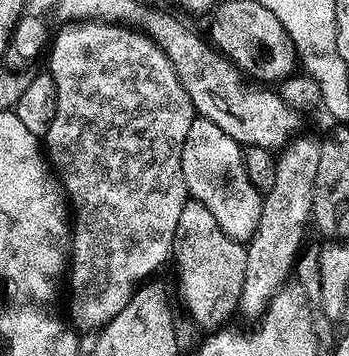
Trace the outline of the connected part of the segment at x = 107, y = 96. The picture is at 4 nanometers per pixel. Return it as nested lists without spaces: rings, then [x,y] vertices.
[[[85,18],[81,21],[71,22],[66,25],[66,28],[53,36],[52,42],[48,47],[48,55],[50,53],[50,64],[48,70],[52,81],[56,81],[56,117],[52,117],[52,125],[48,129],[48,133],[44,137],[44,151],[48,156],[49,166],[52,168],[55,175],[58,176],[58,182],[61,183],[63,191],[66,192],[66,197],[69,206],[72,208],[72,258],[68,263],[68,287],[70,283],[70,315],[73,326],[79,332],[85,331],[97,332],[99,329],[106,326],[108,321],[112,321],[112,317],[116,317],[116,313],[120,313],[120,309],[124,309],[124,305],[128,305],[128,301],[133,297],[134,292],[138,290],[139,286],[151,278],[150,275],[158,266],[161,265],[165,259],[171,258],[174,249],[174,238],[176,237],[176,224],[180,222],[180,213],[184,209],[184,205],[188,201],[188,192],[186,189],[186,182],[184,181],[184,169],[182,168],[182,154],[184,153],[184,137],[188,137],[188,129],[192,129],[192,121],[196,117],[196,112],[192,101],[188,97],[188,93],[184,89],[184,85],[178,76],[177,69],[174,68],[174,62],[158,47],[154,38],[151,38],[146,31],[142,29],[135,29],[130,25],[123,25],[118,21],[99,21],[97,18]]]

